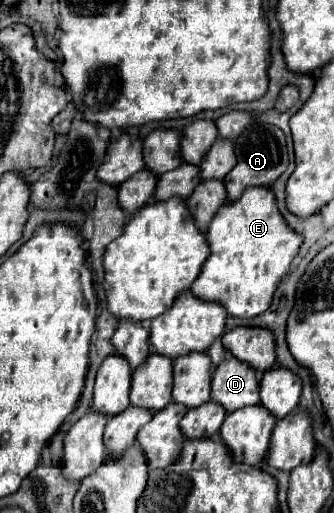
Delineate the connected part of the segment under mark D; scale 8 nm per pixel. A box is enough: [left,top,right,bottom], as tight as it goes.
[211,356,259,412]

